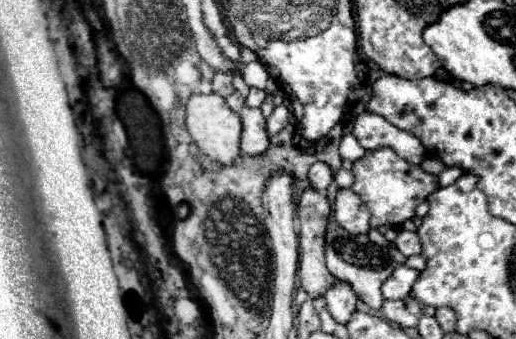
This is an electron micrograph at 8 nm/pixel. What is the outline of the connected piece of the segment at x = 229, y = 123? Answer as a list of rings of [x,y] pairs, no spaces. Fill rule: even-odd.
[[[211,93],[211,95],[191,95],[191,99],[187,101],[185,105],[185,111],[187,111],[187,129],[191,133],[191,137],[195,139],[197,147],[209,155],[213,161],[219,161],[221,165],[233,165],[239,155],[241,155],[241,149],[239,149],[239,143],[241,143],[241,119],[237,113],[233,113],[225,99],[217,93]]]

